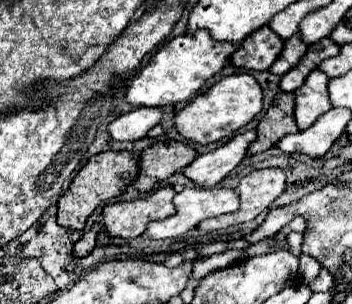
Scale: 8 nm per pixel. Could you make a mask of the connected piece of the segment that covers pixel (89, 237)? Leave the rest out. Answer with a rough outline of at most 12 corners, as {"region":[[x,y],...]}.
{"region":[[95,223],[75,243],[73,255],[87,257],[97,245],[99,225]]}

